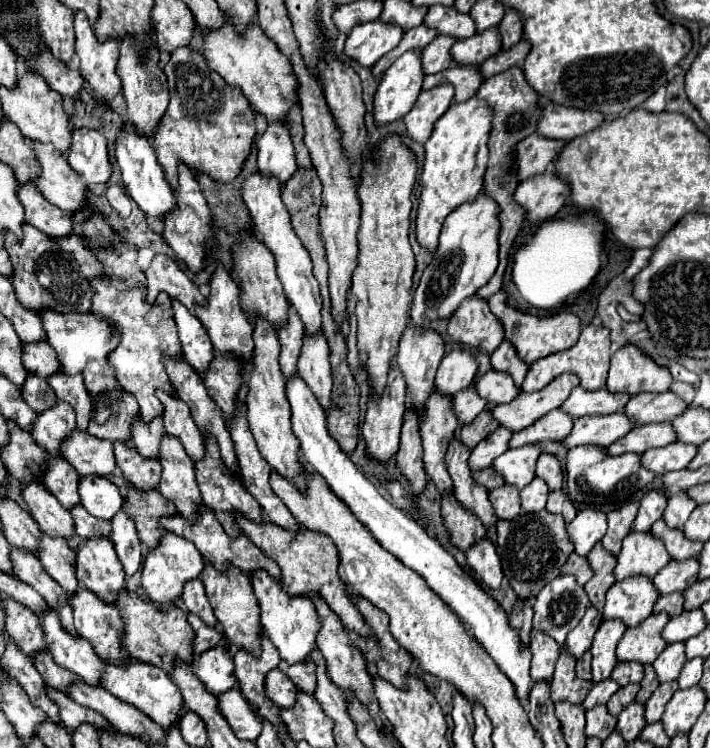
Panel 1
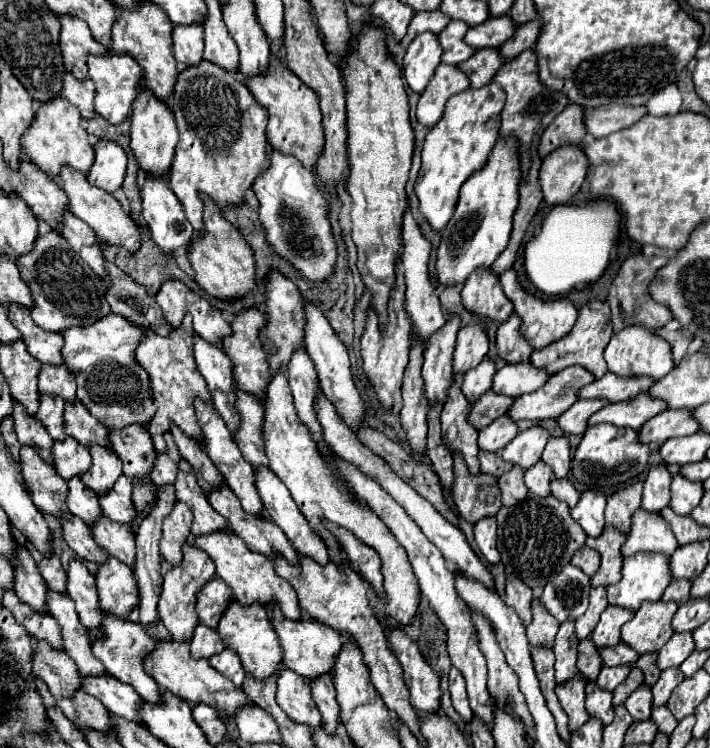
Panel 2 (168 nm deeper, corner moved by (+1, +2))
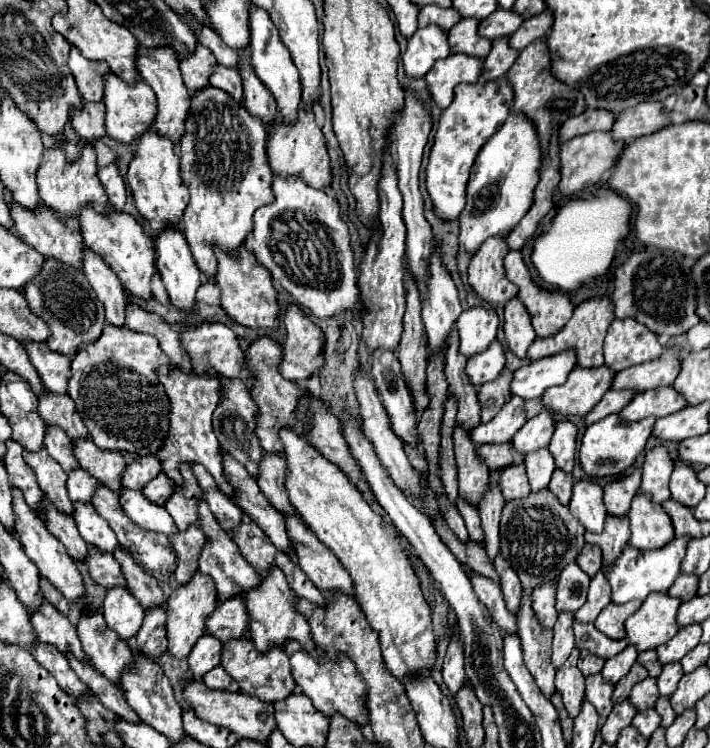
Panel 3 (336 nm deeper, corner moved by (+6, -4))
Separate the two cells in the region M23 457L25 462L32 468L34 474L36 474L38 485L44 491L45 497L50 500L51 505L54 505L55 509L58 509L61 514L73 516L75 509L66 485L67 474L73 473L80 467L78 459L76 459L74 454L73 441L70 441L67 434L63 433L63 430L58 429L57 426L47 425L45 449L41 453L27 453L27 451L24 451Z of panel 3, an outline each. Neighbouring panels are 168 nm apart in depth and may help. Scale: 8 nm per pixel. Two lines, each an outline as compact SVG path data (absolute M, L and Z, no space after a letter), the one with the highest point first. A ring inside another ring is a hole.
M47 425L45 450L59 466L62 466L66 474L73 473L80 467L74 454L73 441L70 441L67 434L57 426Z
M43 449L41 453L23 452L25 462L32 468L38 485L44 491L45 497L61 514L73 516L75 509L70 500L66 481L68 476L62 466L58 465Z

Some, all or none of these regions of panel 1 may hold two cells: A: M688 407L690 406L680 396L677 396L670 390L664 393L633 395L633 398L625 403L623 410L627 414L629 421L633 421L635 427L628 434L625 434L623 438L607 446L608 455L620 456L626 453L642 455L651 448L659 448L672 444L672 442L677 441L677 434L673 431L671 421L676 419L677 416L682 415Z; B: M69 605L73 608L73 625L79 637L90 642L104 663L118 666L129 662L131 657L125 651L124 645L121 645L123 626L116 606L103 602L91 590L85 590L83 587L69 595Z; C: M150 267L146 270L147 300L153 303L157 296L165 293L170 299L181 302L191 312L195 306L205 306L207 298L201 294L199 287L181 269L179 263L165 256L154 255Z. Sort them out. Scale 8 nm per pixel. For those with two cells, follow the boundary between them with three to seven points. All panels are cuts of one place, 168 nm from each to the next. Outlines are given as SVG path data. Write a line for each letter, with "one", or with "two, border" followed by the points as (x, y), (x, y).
A: two, border (670, 421), (651, 421), (647, 424), (635, 425)
B: one
C: one

